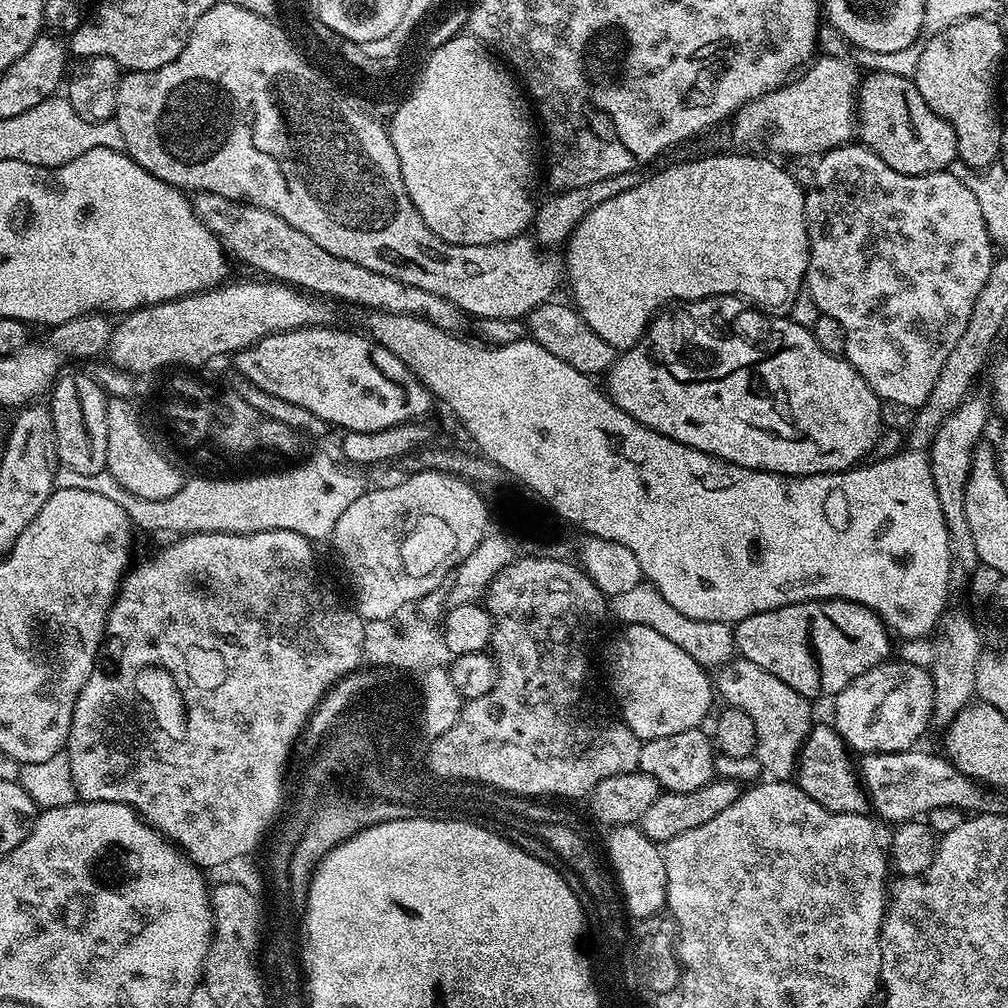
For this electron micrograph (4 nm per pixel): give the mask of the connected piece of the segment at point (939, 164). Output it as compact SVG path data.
M872 72L863 77L858 89L856 101L858 113L858 140L864 147L869 148L890 170L898 170L898 174L910 174L921 176L931 172L942 172L953 167L957 163L956 135L950 126L930 106L926 106L926 98L918 94L918 86L915 79L899 76L896 72Z

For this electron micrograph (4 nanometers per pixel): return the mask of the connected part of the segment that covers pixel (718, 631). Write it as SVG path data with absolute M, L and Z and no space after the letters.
M642 582L633 589L626 590L625 593L612 596L608 604L616 604L611 615L615 619L620 619L621 625L637 624L658 630L658 634L682 646L682 650L686 650L690 658L694 658L705 666L722 665L727 660L733 659L736 652L736 637L729 625L722 622L702 622L694 618L686 618L680 611L674 610L674 606L670 606L670 602L662 598L662 594L658 594L656 587L647 582Z

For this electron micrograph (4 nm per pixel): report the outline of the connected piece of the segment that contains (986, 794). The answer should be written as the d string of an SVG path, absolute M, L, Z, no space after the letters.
M869 752L859 761L858 775L865 792L868 793L868 802L871 811L877 812L884 820L889 820L889 825L895 826L905 820L914 820L927 817L930 810L938 806L954 806L968 814L983 814L986 812L1000 812L1000 800L995 791L989 790L979 780L972 779L965 772L959 772L952 761L943 755L934 756L930 752Z

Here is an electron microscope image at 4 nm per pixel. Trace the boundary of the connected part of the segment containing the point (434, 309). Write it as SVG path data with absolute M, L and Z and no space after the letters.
M213 192L195 193L191 201L196 217L219 238L225 249L231 255L233 252L242 263L257 268L260 271L257 273L265 277L336 302L346 300L350 304L362 304L366 310L417 316L447 332L461 331L460 323L466 316L454 302L438 298L438 294L430 294L430 290L386 278L386 274L374 274L374 270L366 270L366 266L358 266L358 262L334 258L334 254L322 250L322 246L302 234L302 230L294 230L290 222L282 222L278 214L270 214L268 210L245 204L242 200L222 198L222 194Z

